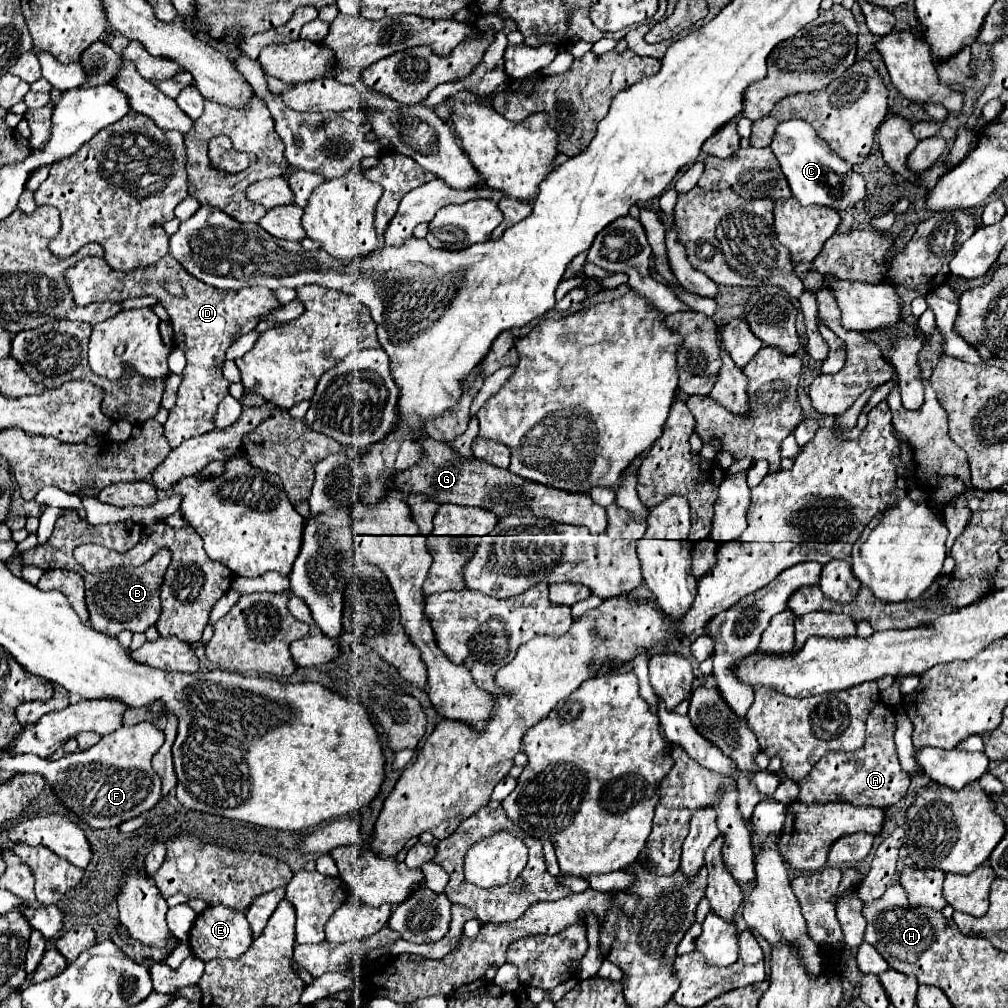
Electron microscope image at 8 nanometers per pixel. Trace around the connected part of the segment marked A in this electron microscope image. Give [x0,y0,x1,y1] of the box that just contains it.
[796,705,910,807]

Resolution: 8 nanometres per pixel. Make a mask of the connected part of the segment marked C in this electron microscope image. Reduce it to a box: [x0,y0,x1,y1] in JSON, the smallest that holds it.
[770,119,866,211]

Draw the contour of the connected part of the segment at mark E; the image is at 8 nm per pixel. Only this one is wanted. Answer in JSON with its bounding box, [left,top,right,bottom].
[190,905,253,961]

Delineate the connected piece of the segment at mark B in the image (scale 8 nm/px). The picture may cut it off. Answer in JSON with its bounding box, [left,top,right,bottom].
[86,551,170,637]

